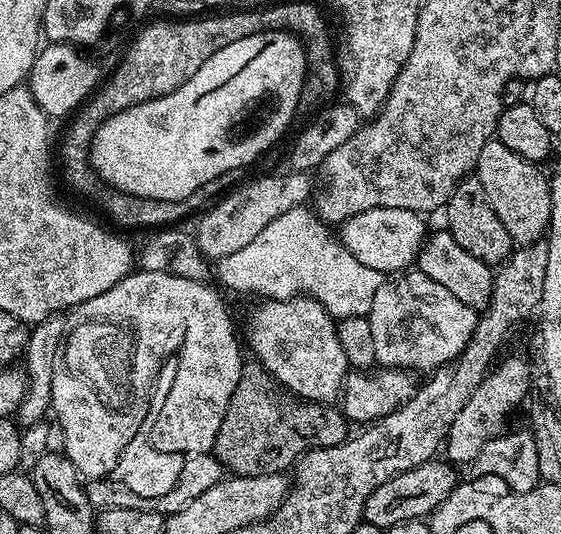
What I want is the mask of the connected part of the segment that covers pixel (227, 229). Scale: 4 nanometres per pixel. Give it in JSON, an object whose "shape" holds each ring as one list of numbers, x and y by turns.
{"shape":[[289,171,287,175,257,178,257,190,269,192,265,200,231,200,227,194,221,195,199,217,201,220,194,228,196,244,204,257,209,261,218,262,230,254,238,254,238,250,242,250,242,246,250,246,250,242,254,242,254,238,258,238,258,234,262,234,262,230,266,230,266,226,274,222,274,218,286,214,286,210,307,205,314,196,314,180,313,184,311,180,313,177,307,172]]}

